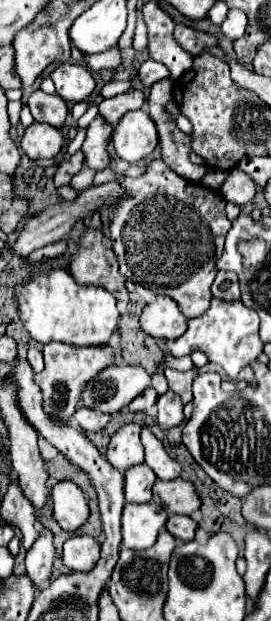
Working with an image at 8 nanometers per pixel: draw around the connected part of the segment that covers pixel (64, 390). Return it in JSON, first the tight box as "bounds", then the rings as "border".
{"bounds":[35,342,113,422],"border":[[[51,342],[51,344],[43,346],[43,354],[45,354],[45,370],[35,376],[35,382],[43,390],[43,398],[45,398],[43,408],[47,410],[47,414],[51,414],[55,418],[63,418],[65,422],[69,422],[73,412],[75,412],[75,406],[79,402],[83,386],[87,386],[87,382],[91,378],[95,378],[95,374],[99,370],[113,364],[111,348],[109,346],[75,348],[75,346],[63,346],[59,342]]]}

